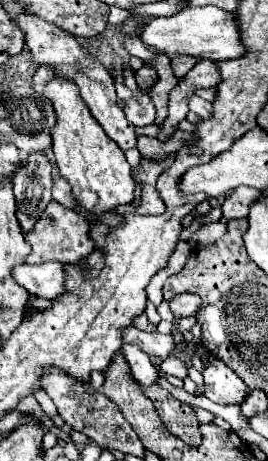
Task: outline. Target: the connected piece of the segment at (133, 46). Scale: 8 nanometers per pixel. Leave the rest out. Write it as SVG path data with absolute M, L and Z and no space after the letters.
M128 39L128 41L126 41L126 51L128 51L130 55L134 55L134 57L144 59L144 63L150 63L150 59L156 57L152 51L148 51L148 49L144 47L144 43L142 43L140 39Z

